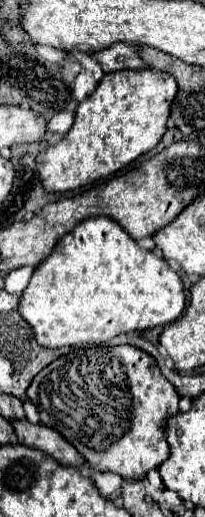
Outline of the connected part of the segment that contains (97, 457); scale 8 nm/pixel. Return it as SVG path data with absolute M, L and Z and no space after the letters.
M133 345L73 349L35 375L27 389L27 397L37 407L41 425L59 431L95 471L111 471L123 479L143 479L169 457L165 423L167 417L179 413L179 395L171 383L163 379L157 361Z

